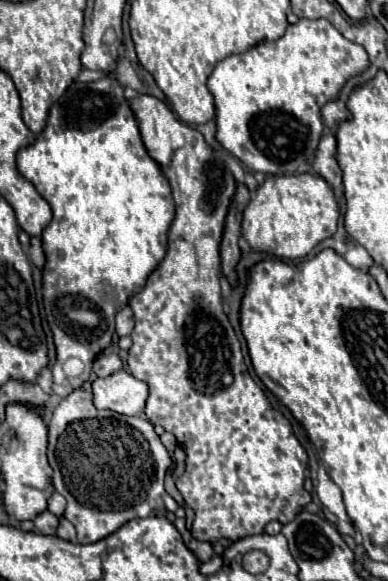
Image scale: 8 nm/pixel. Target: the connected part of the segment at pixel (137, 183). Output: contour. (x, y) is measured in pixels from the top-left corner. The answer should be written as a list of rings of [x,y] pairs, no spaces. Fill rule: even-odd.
[[[109,75],[103,77],[103,79],[99,79],[99,81],[93,81],[93,83],[75,81],[75,83],[69,85],[69,89],[65,91],[65,95],[63,95],[59,101],[55,101],[53,107],[49,109],[47,125],[45,125],[45,129],[35,137],[35,143],[23,147],[23,149],[17,153],[17,169],[21,171],[21,175],[23,175],[25,179],[29,179],[29,181],[35,185],[35,189],[39,191],[39,195],[51,205],[51,211],[53,211],[53,219],[51,219],[51,223],[43,229],[43,235],[41,235],[43,253],[45,253],[45,265],[43,265],[43,303],[45,303],[47,323],[49,323],[49,327],[51,327],[51,331],[53,331],[55,353],[57,353],[57,355],[55,355],[57,361],[55,361],[55,365],[51,367],[51,371],[53,371],[53,393],[59,395],[59,397],[67,397],[71,391],[79,389],[79,387],[87,381],[87,377],[89,377],[89,373],[91,373],[91,363],[93,363],[93,359],[101,353],[101,343],[111,345],[111,337],[113,337],[113,331],[115,331],[115,313],[117,313],[121,307],[125,307],[125,305],[129,303],[129,297],[131,297],[133,293],[137,293],[139,289],[145,287],[149,275],[151,275],[151,273],[159,267],[159,263],[163,261],[163,257],[165,257],[165,253],[167,253],[167,233],[169,233],[169,227],[171,227],[171,223],[173,223],[173,219],[175,219],[175,205],[173,205],[171,187],[169,187],[167,179],[163,177],[159,165],[157,165],[157,163],[147,155],[147,151],[145,151],[145,145],[143,145],[141,133],[139,133],[139,123],[137,123],[137,119],[135,119],[135,115],[133,115],[133,111],[131,111],[131,107],[129,107],[129,103],[127,103],[127,99],[125,99],[123,87],[119,85],[117,79],[113,79],[113,77],[109,77]],[[63,295],[81,295],[81,297],[91,299],[91,301],[103,311],[105,321],[107,321],[107,331],[105,331],[99,339],[93,339],[93,341],[79,341],[79,339],[77,339],[77,341],[71,341],[71,335],[67,335],[67,327],[61,327],[61,325],[53,323],[53,303],[55,303],[57,297],[63,297]],[[71,357],[83,361],[83,367],[85,367],[85,369],[83,369],[83,373],[81,373],[79,377],[69,377],[69,375],[63,371],[65,361],[71,359]]]

